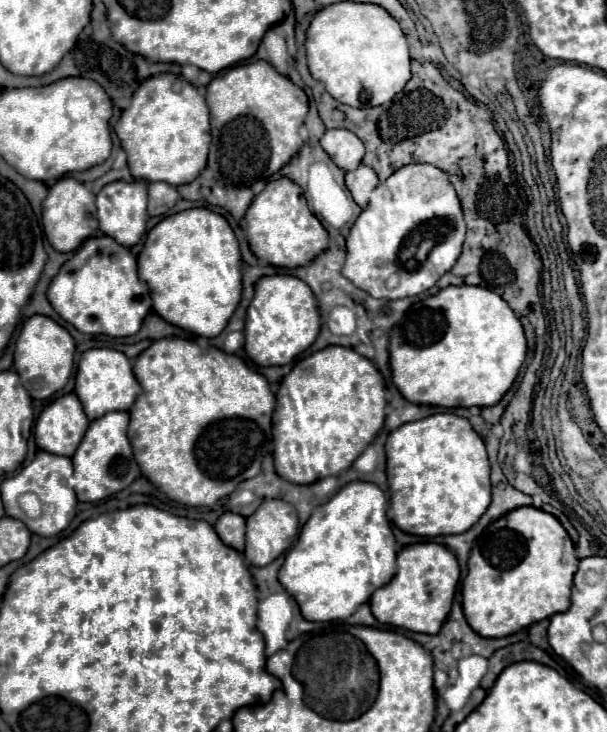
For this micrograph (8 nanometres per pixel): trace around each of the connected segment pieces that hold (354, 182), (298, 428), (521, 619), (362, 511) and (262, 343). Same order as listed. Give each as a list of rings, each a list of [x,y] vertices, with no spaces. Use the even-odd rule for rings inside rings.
[[[360,164],[356,170],[346,172],[344,182],[346,182],[346,188],[350,190],[354,202],[364,208],[370,200],[370,192],[378,186],[378,176],[370,166]]]
[[[326,346],[298,360],[292,372],[284,376],[276,398],[276,410],[272,414],[274,466],[280,478],[286,478],[294,484],[312,484],[320,478],[336,476],[350,468],[364,448],[376,438],[386,416],[382,374],[372,360],[344,346]]]
[[[534,506],[516,508],[494,520],[470,552],[468,574],[462,582],[464,616],[480,636],[502,638],[514,634],[568,610],[576,570],[574,544],[558,518]]]
[[[362,480],[348,482],[334,494],[334,498],[314,508],[312,516],[300,530],[296,544],[288,550],[286,560],[278,572],[280,584],[290,596],[294,596],[306,620],[328,622],[348,618],[360,604],[370,600],[372,592],[378,586],[384,586],[396,574],[396,540],[386,518],[386,508],[386,494],[376,484]]]
[[[290,274],[262,276],[256,282],[254,298],[246,312],[246,354],[258,366],[284,366],[300,356],[318,336],[320,316],[316,308],[316,298],[308,284]]]

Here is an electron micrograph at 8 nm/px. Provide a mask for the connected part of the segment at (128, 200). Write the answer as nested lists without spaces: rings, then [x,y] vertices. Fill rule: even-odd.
[[[134,180],[134,182],[110,182],[106,184],[98,196],[96,196],[96,208],[98,208],[98,222],[100,222],[100,230],[114,238],[118,244],[122,246],[134,246],[140,242],[142,234],[146,232],[146,220],[148,220],[148,212],[146,212],[146,204],[148,204],[148,186],[144,180]]]

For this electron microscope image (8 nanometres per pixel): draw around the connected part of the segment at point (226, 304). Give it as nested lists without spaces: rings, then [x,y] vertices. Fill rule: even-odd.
[[[190,208],[160,220],[138,254],[138,276],[148,284],[154,312],[192,334],[218,336],[242,296],[242,258],[230,224],[208,208]]]

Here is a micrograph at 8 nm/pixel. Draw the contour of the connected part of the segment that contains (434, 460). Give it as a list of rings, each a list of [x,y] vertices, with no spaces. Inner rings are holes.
[[[442,412],[432,414],[422,420],[406,422],[386,440],[388,456],[388,486],[390,486],[390,518],[392,522],[416,536],[442,536],[442,534],[462,534],[490,506],[490,462],[482,438],[474,432],[470,422],[462,416]]]

